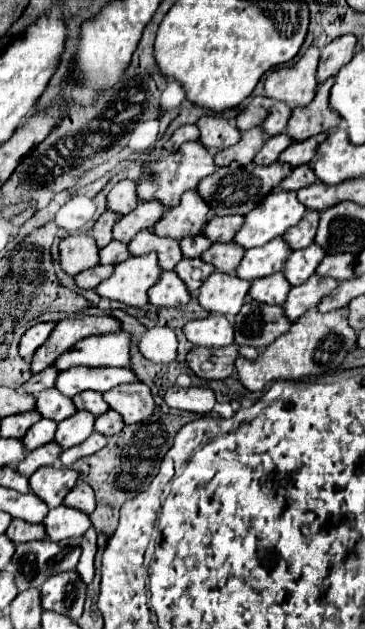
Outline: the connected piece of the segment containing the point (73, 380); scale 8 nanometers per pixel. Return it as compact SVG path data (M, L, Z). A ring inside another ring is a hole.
M71 367L71 371L63 371L57 375L55 389L73 399L81 391L99 391L105 393L117 385L123 383L133 383L135 375L127 369L117 369L117 367L99 367L91 371L91 367Z

